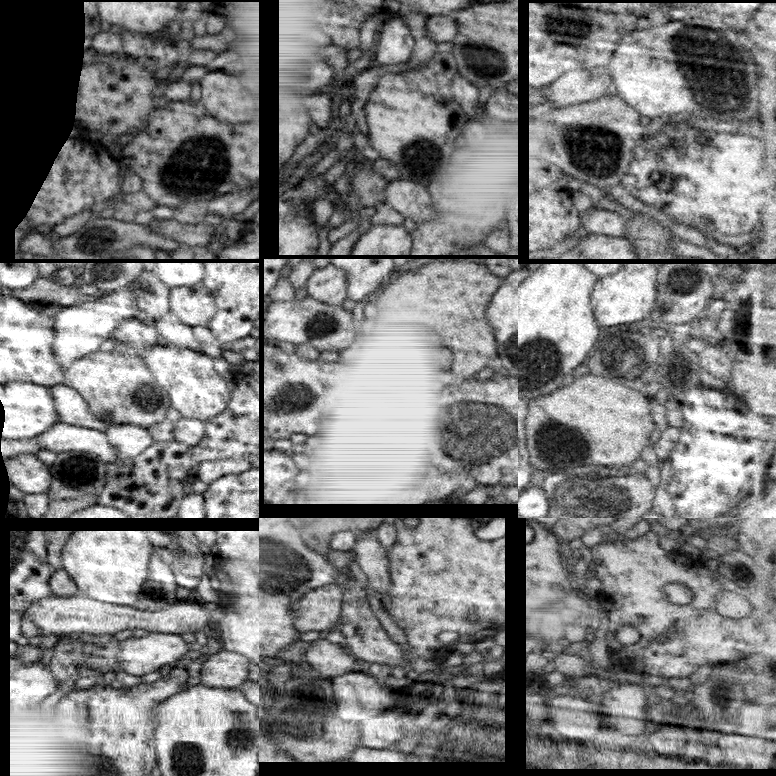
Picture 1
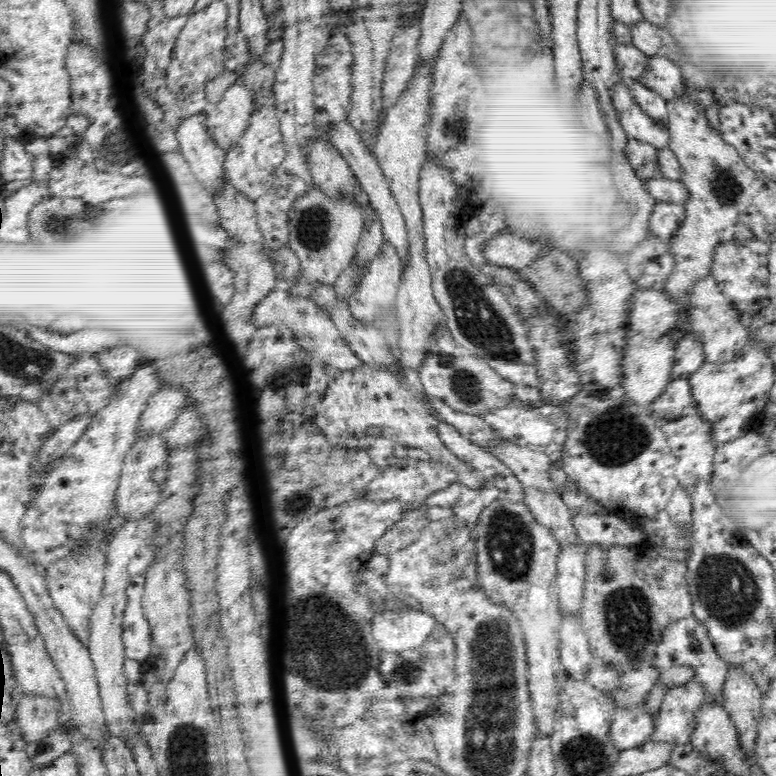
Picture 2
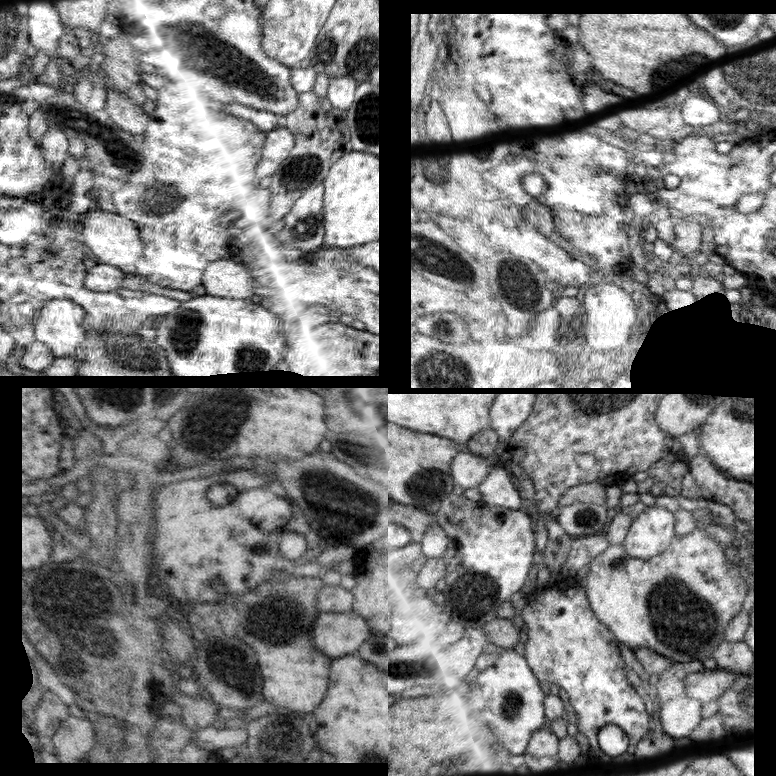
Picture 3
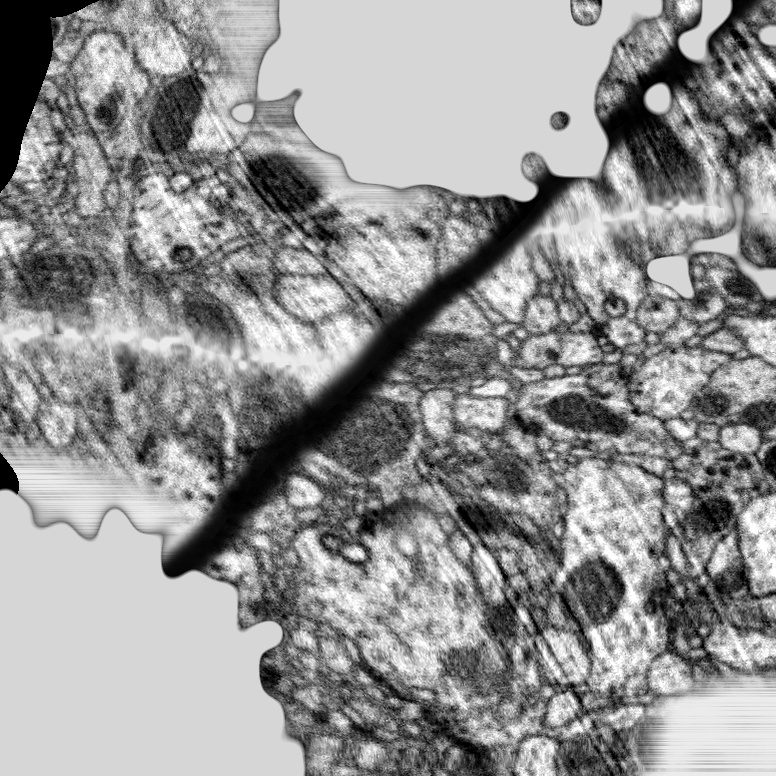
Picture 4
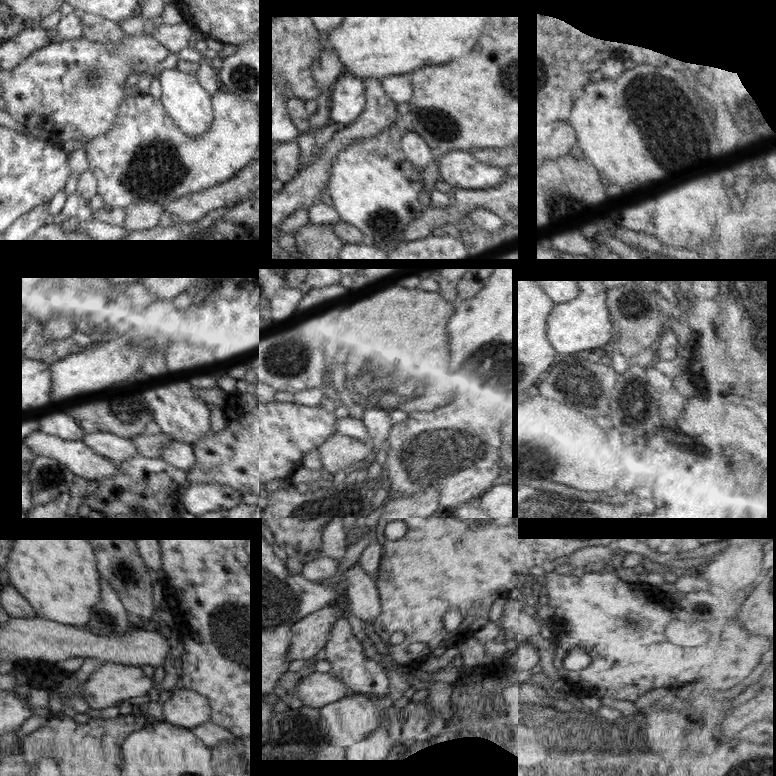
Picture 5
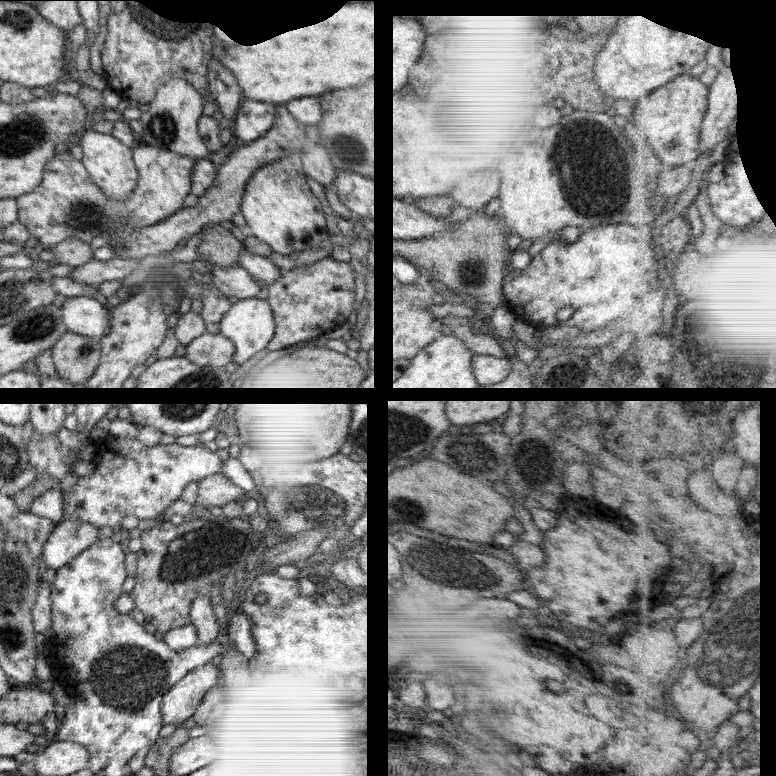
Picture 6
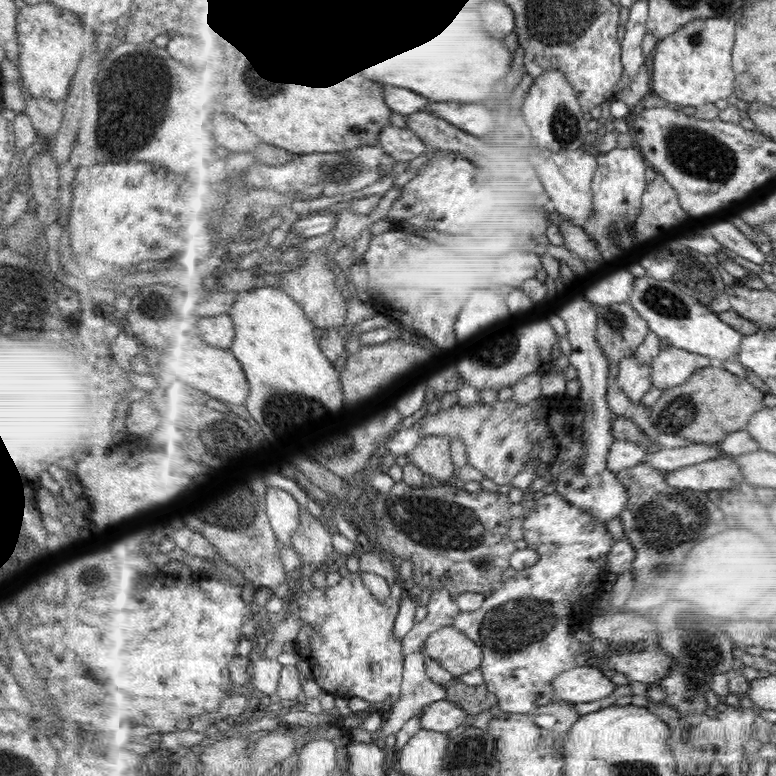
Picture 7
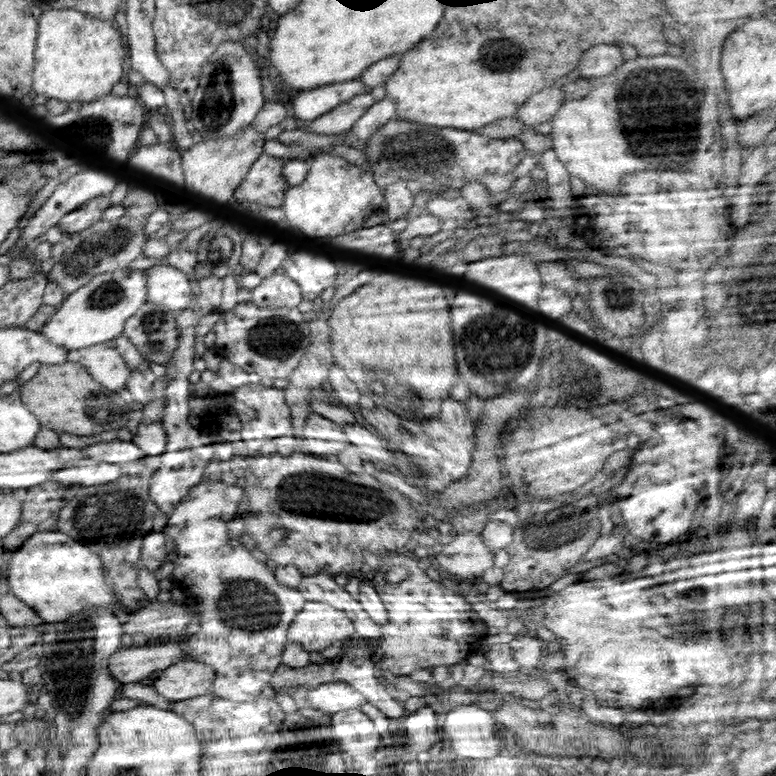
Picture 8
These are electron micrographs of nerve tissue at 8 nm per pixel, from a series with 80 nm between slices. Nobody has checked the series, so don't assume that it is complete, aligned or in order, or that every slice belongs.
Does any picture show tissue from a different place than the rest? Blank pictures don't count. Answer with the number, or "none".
2

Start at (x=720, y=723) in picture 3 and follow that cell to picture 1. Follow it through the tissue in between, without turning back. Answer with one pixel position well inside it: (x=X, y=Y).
(x=150, y=295)

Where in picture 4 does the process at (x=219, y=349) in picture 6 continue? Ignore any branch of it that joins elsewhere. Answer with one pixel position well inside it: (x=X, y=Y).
(x=542, y=315)

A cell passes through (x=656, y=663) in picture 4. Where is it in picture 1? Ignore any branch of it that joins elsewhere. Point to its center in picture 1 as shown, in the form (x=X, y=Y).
(x=224, y=669)

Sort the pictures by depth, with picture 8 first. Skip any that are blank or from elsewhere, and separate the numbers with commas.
8, 7, 6, 5, 1, 4, 3

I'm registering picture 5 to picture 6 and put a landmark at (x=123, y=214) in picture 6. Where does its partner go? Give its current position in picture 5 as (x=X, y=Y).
(x=197, y=165)

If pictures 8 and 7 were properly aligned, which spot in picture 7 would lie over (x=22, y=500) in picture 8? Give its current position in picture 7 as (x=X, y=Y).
(x=761, y=501)

